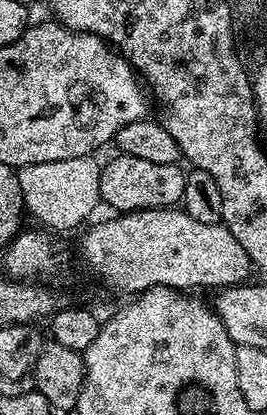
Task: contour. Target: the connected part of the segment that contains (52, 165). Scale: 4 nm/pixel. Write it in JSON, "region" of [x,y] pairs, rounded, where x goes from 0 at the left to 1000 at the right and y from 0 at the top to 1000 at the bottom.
{"region":[[[333,376],[71,402],[67,443],[82,453],[94,508],[109,518],[124,516],[150,533],[139,537],[154,547],[199,557],[255,554],[266,545],[311,547],[348,523],[341,516],[356,511],[360,496],[378,494],[378,393],[352,383],[356,378]]]}

